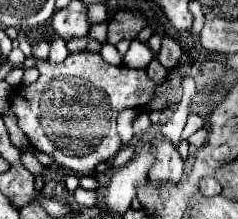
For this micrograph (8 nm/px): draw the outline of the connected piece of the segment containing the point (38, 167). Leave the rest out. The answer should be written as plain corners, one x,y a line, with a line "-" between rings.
26,152
21,155
21,163
34,176
41,175
44,170
43,165
39,162
35,155
30,152

